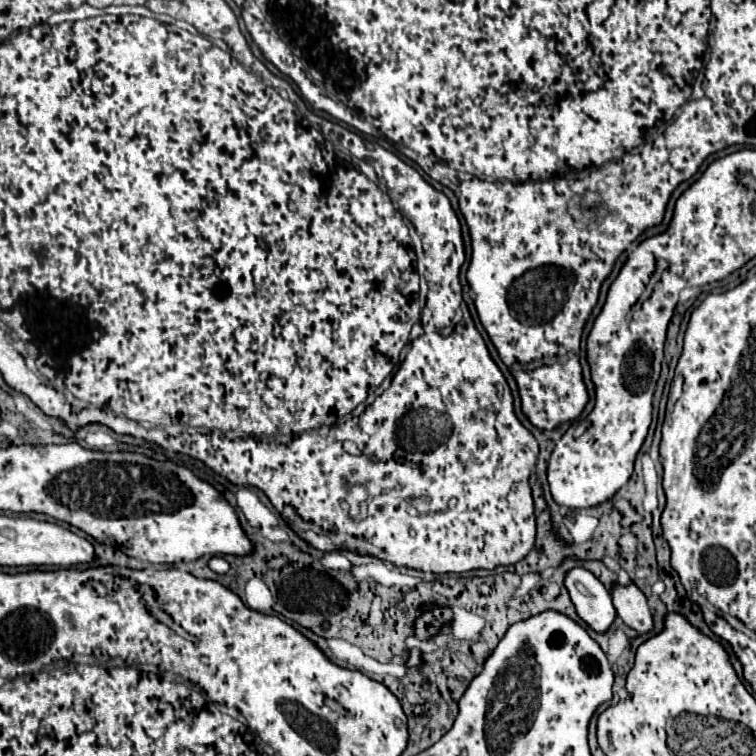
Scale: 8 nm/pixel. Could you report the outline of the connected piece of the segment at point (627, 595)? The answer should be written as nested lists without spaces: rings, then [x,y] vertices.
[[[615,586],[613,592],[613,604],[617,608],[619,618],[633,630],[645,634],[653,630],[653,614],[649,610],[645,594],[635,586]]]

